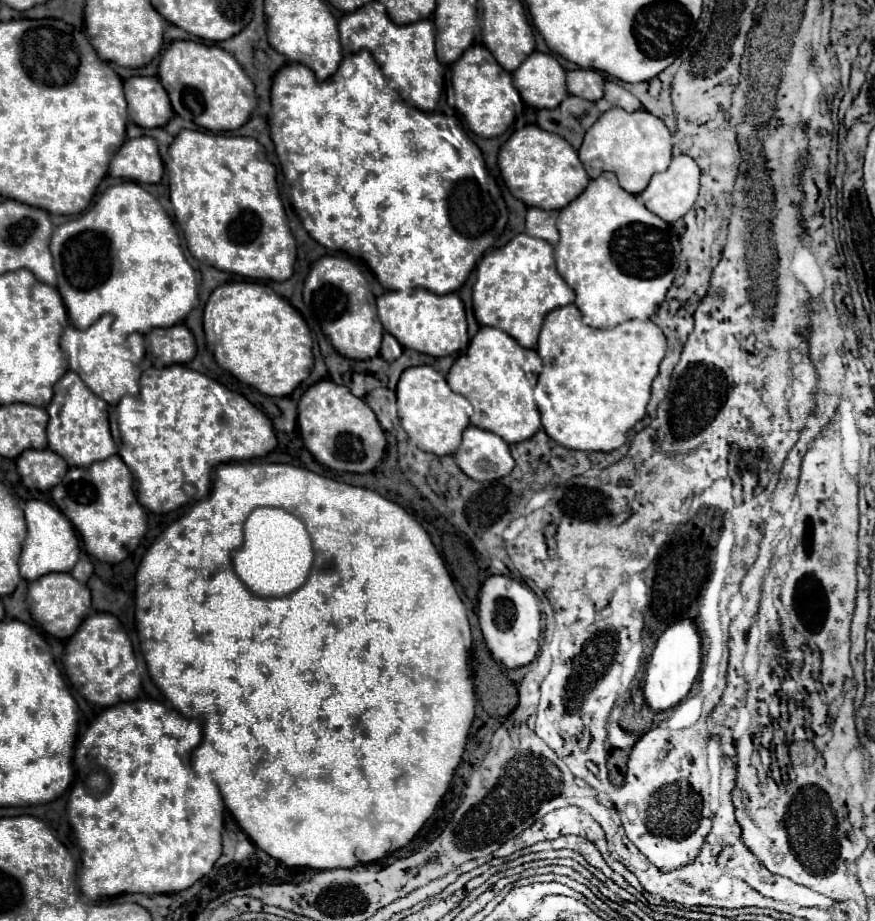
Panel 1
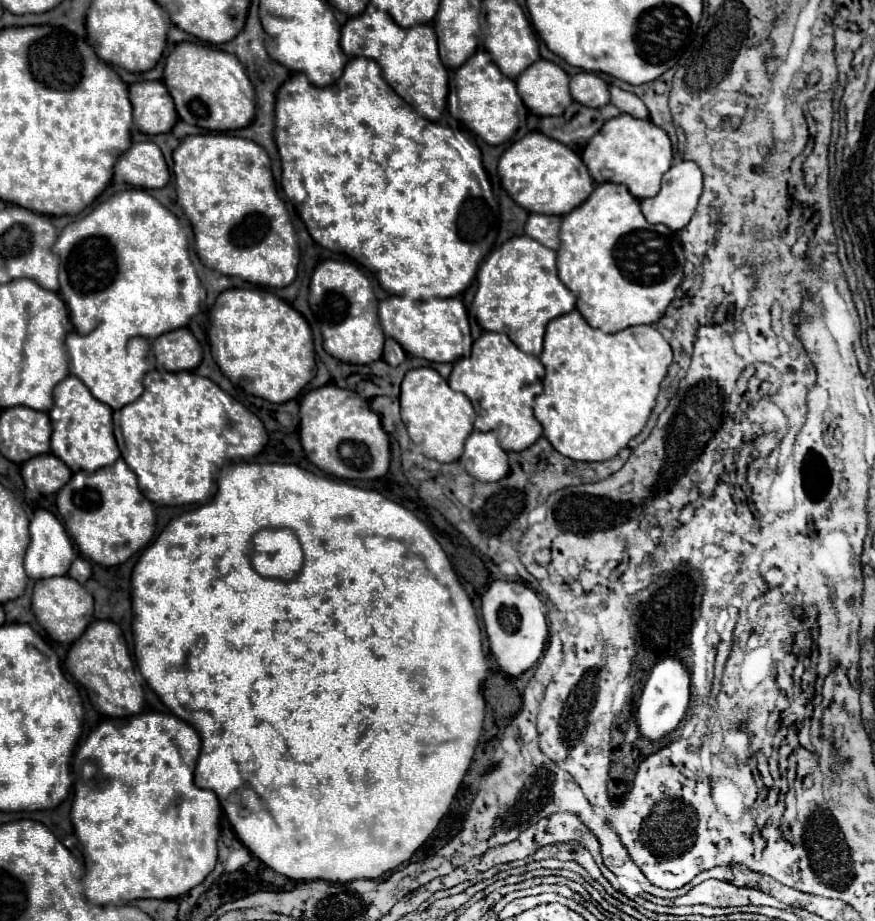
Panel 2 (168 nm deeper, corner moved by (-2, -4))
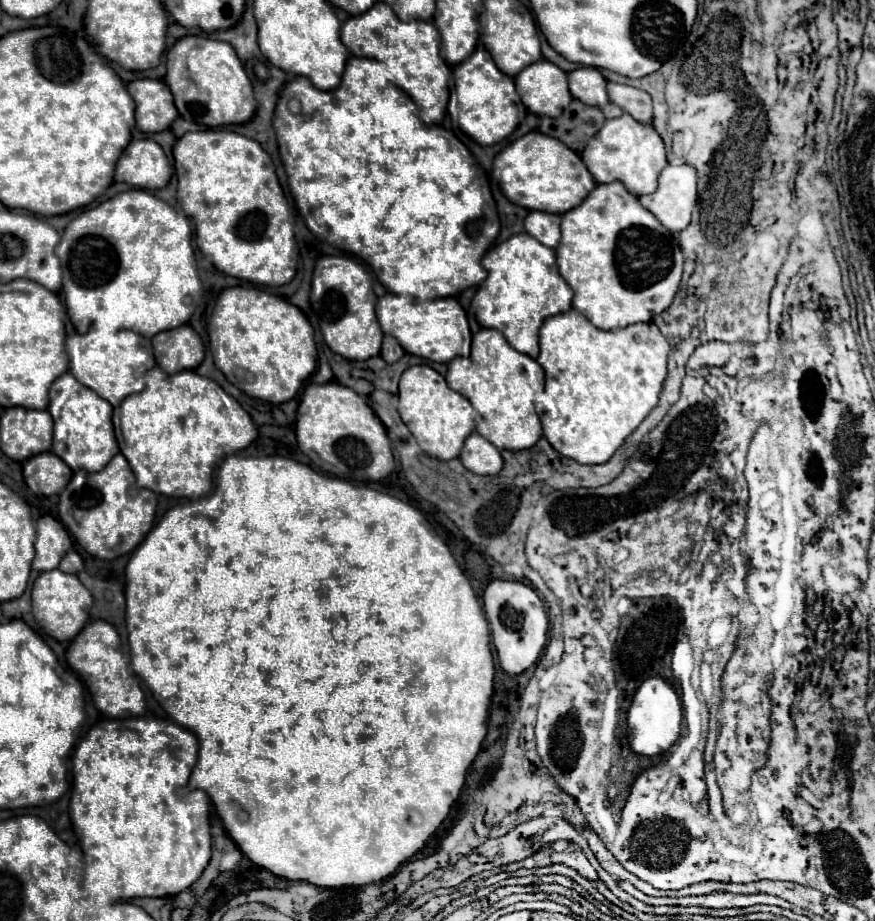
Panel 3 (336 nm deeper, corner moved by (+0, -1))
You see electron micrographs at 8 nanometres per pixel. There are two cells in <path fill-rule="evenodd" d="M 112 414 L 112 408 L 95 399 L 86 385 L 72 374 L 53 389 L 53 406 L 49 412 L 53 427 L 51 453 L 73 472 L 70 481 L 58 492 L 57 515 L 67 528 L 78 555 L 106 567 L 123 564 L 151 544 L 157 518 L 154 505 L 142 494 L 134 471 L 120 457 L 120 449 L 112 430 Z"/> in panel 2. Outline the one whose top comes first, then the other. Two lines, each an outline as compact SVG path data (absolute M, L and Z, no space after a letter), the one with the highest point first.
M69 374L53 389L53 406L49 412L53 427L51 453L60 458L73 473L92 473L113 465L121 454L114 439L112 414L112 408L95 399L78 377Z
M122 457L92 473L73 473L58 492L56 508L78 555L92 563L106 567L123 564L153 541L157 518L154 505L142 494L134 471Z

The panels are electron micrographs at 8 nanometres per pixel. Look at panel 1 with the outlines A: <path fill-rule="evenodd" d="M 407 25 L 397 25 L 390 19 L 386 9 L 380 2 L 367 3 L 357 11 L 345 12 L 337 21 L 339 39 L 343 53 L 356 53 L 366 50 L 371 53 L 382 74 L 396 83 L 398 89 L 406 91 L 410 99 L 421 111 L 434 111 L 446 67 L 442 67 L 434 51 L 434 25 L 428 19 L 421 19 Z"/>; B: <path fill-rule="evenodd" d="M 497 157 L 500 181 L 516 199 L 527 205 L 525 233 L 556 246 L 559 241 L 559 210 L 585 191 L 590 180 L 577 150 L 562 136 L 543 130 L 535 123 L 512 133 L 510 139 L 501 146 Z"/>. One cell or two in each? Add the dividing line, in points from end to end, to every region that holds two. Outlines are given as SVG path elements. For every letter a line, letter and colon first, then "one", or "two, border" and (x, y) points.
A: one
B: two, border (527, 208), (538, 206), (546, 210), (558, 210)

